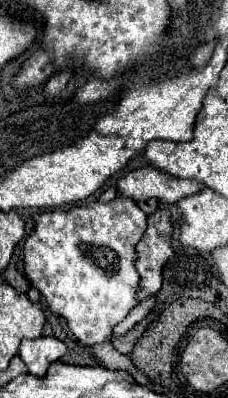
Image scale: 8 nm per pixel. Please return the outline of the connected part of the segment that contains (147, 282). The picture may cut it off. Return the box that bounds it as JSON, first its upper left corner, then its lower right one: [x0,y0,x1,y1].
[136,207,174,299]

